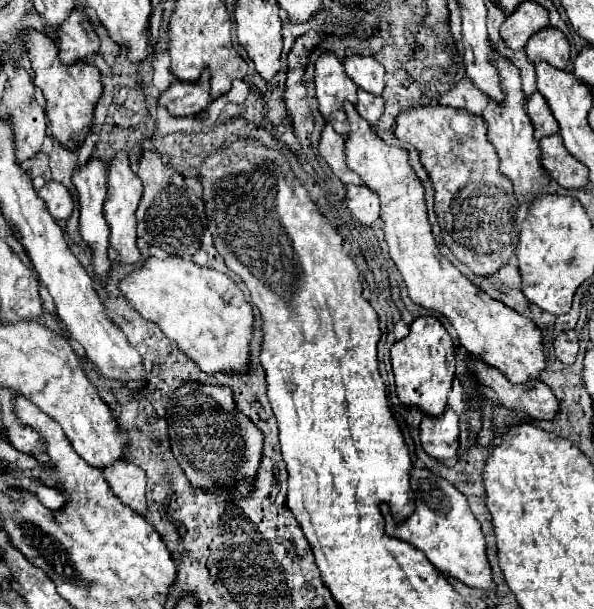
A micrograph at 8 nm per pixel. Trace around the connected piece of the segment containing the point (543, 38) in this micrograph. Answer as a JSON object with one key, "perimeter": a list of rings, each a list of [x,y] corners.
{"perimeter":[[[543,27],[541,31],[537,31],[529,39],[525,51],[529,61],[547,61],[557,69],[565,69],[571,59],[571,45],[567,37],[563,37],[563,33],[555,27]]]}

